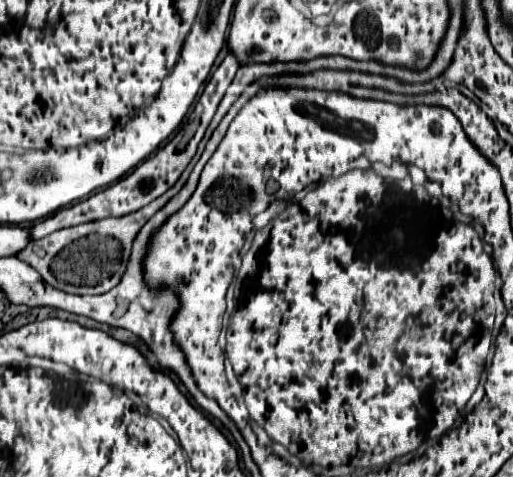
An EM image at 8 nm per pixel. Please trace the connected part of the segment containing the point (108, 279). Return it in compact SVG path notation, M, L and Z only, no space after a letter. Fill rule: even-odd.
M182 173L182 177L158 199L154 199L152 203L148 203L146 207L122 215L122 217L108 217L102 221L94 221L94 223L82 223L76 227L68 227L66 231L56 231L52 235L46 235L46 239L38 239L38 241L30 241L22 251L18 251L18 259L22 259L24 263L30 263L30 267L34 267L42 281L48 283L50 287L56 287L60 291L66 293L74 293L74 295L100 295L110 291L114 285L118 285L124 269L126 269L126 259L128 259L128 251L132 245L134 235L140 231L140 227L172 197L180 191L180 187L184 185L188 173ZM80 239L86 239L86 243L78 243ZM66 253L64 257L68 259L60 259L58 257Z

